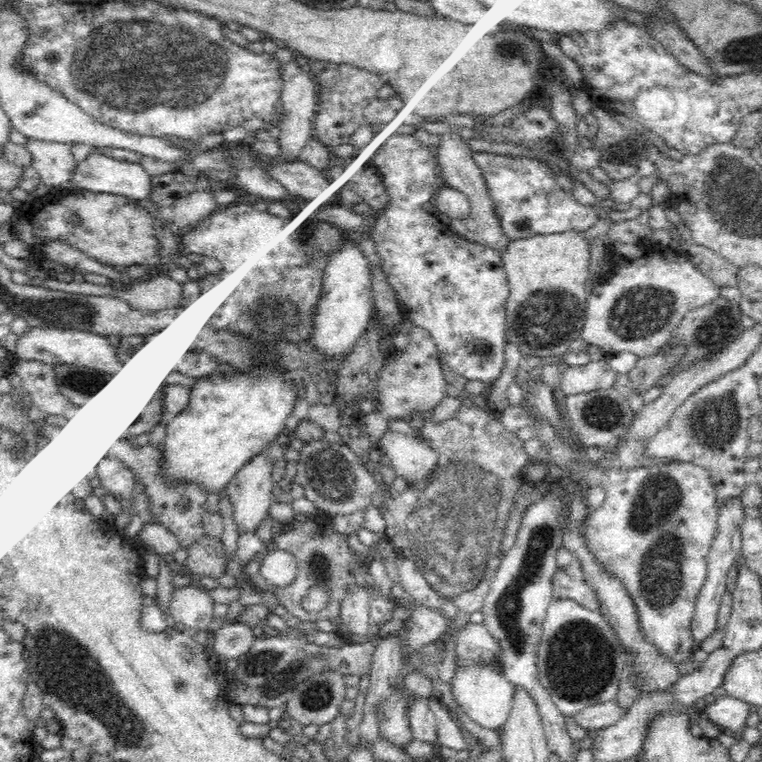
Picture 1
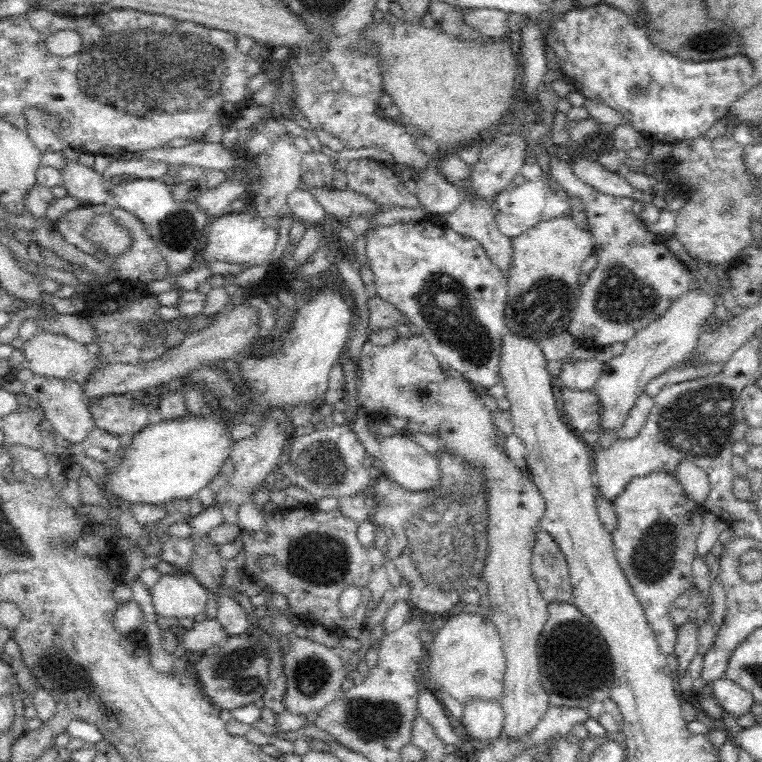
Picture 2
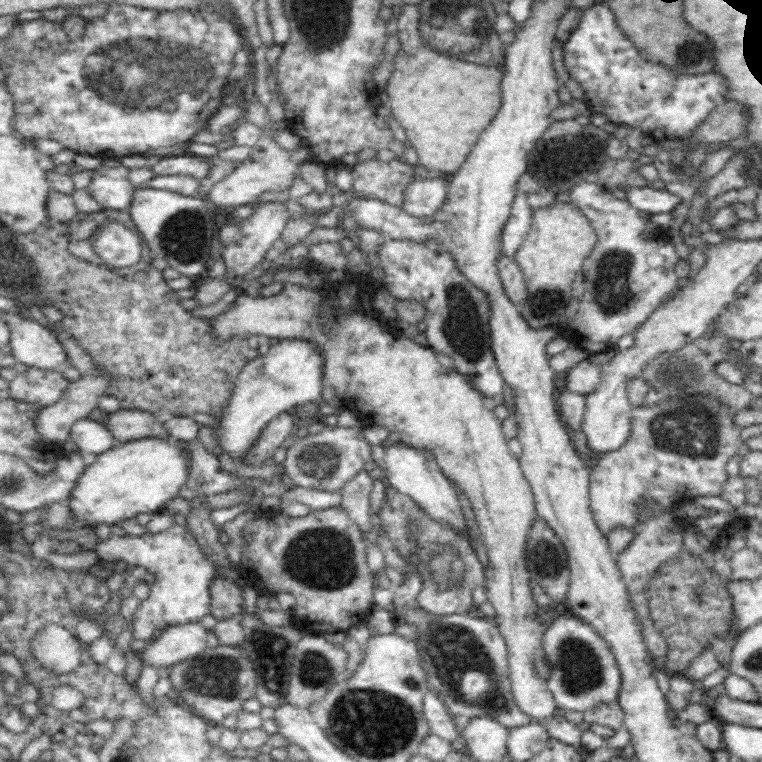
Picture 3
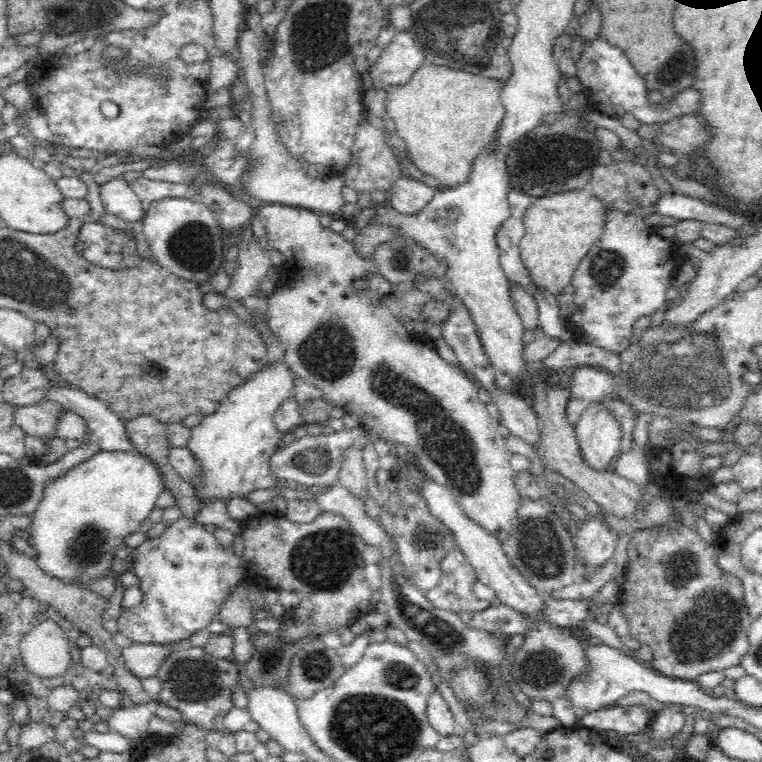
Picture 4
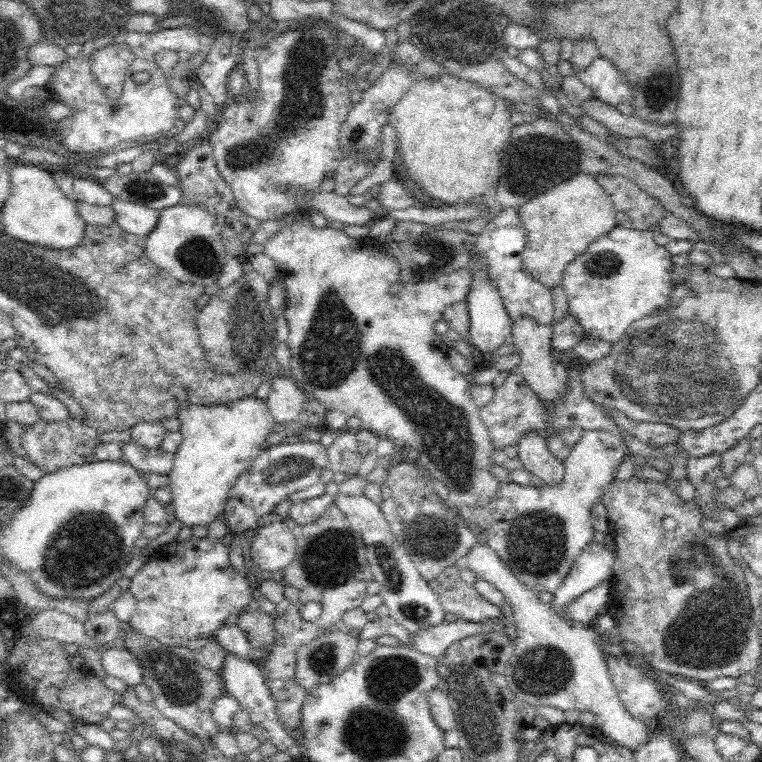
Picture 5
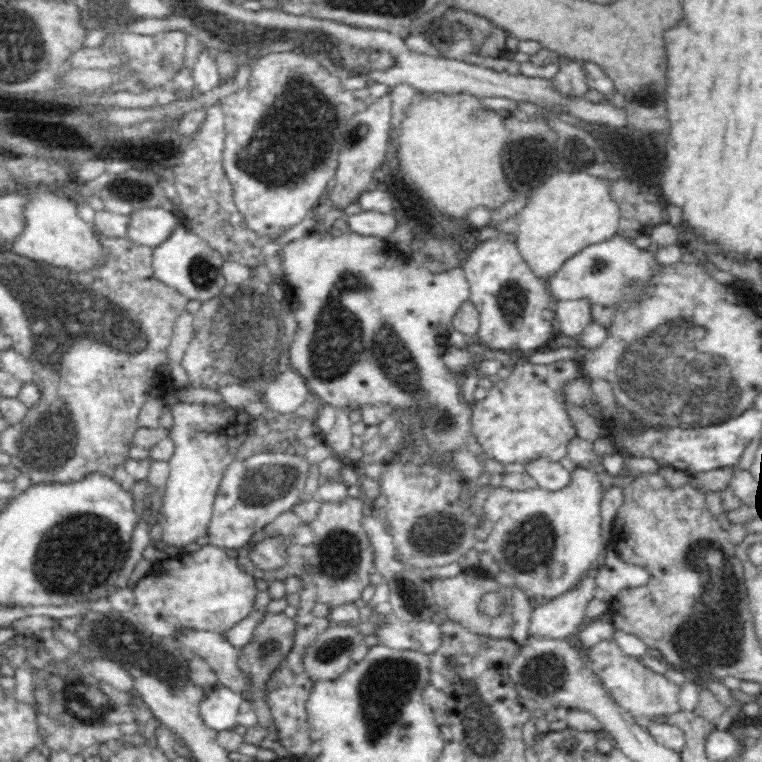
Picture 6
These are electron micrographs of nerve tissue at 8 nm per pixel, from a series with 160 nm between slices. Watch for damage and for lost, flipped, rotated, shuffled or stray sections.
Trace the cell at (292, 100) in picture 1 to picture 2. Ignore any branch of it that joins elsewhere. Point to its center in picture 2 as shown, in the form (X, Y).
(281, 167)

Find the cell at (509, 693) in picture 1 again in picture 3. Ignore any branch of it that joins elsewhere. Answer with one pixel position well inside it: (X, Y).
(485, 740)

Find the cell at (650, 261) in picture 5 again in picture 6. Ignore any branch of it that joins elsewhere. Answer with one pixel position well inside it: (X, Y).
(612, 275)

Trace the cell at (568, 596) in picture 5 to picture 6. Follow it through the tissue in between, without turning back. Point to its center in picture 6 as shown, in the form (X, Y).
(563, 617)

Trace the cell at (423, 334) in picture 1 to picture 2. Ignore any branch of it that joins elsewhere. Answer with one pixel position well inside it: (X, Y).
(404, 380)

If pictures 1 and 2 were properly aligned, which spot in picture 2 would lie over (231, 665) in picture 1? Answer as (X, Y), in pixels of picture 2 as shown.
(220, 654)

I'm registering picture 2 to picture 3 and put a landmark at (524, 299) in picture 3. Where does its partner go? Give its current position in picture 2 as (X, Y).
(524, 299)

